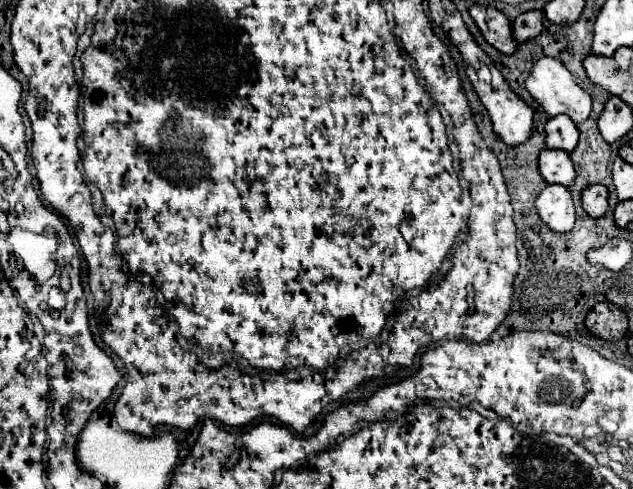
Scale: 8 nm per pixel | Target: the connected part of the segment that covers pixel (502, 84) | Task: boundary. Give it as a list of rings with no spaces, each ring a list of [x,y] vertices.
[[[490,65],[492,81],[472,81],[472,87],[484,103],[494,133],[510,147],[524,143],[532,133],[532,109],[508,87],[502,73]]]

